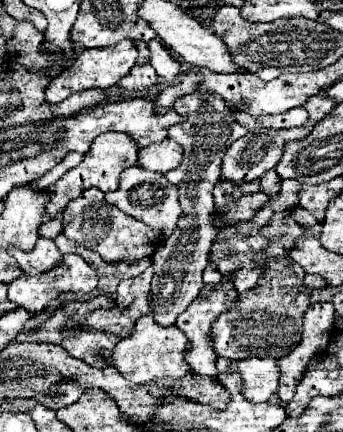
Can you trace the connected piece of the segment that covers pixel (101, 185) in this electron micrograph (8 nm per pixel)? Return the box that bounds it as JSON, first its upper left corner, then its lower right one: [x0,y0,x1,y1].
[45,132,137,218]

